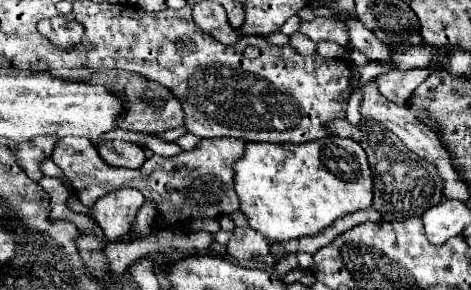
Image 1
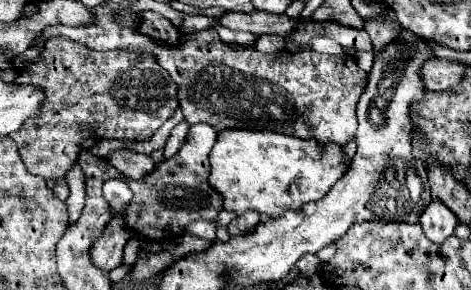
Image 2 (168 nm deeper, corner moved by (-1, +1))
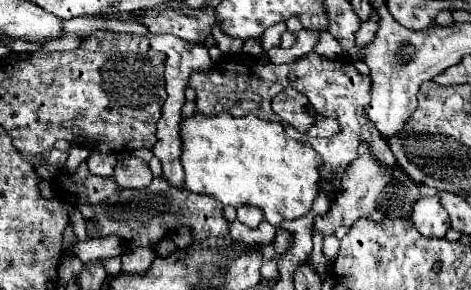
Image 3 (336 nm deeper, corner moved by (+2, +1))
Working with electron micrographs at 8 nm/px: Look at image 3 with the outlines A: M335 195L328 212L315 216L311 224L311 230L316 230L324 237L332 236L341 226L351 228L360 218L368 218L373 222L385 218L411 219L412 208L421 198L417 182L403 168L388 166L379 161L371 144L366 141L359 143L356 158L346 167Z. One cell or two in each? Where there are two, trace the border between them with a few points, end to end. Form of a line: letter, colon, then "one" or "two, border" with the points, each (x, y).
A: one

